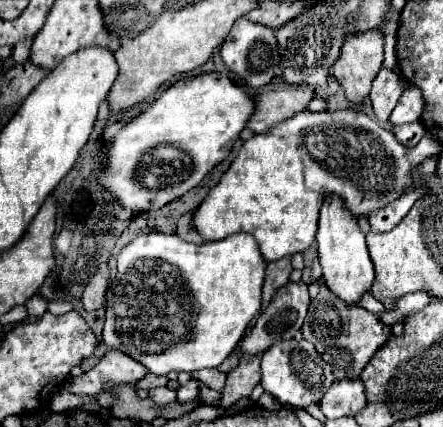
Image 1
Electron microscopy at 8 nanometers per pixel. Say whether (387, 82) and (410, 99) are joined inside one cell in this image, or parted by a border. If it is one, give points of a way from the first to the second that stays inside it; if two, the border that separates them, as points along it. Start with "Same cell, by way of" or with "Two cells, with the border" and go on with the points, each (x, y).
Two cells, with the border (389, 121), (391, 112), (395, 109), (401, 94), (407, 86)

